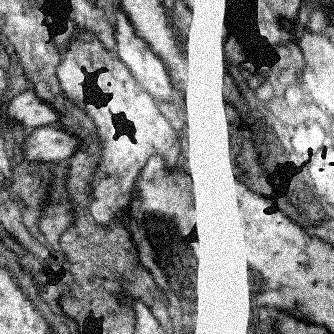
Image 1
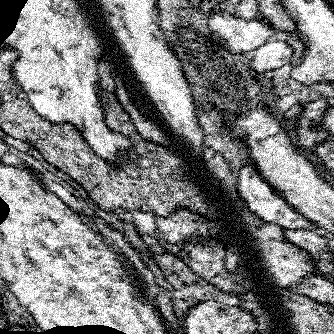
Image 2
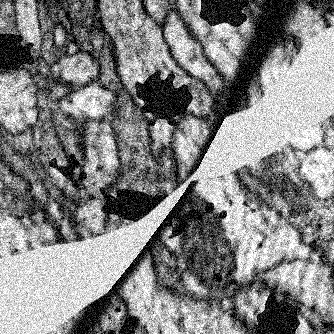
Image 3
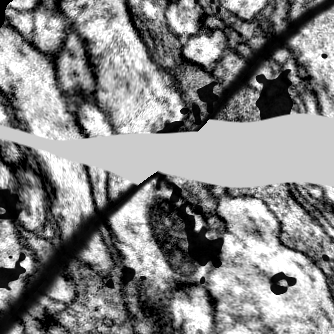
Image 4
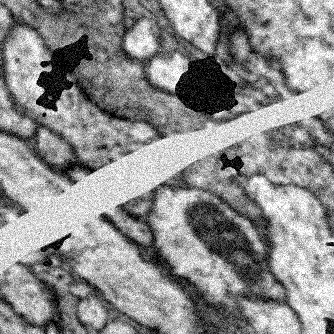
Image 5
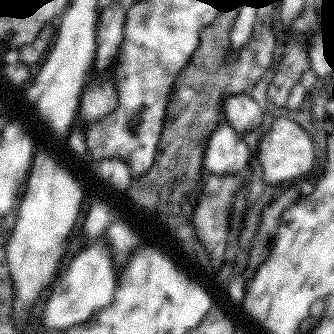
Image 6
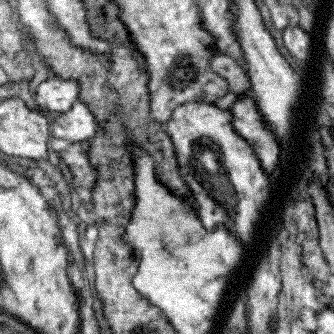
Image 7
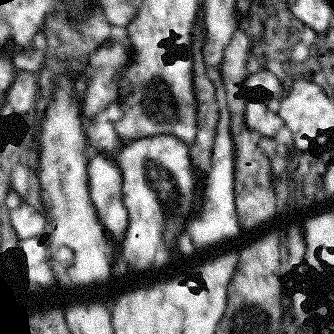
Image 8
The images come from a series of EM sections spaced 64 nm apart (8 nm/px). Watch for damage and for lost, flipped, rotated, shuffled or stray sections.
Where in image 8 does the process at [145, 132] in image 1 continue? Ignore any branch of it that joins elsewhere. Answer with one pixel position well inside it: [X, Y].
[157, 82]

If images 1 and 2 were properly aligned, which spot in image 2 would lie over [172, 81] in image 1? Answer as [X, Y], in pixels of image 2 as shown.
[266, 172]

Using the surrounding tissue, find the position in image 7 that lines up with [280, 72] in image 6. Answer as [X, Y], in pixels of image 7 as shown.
[13, 54]

